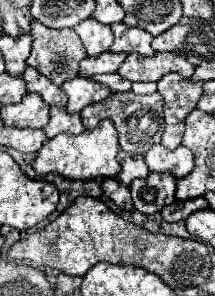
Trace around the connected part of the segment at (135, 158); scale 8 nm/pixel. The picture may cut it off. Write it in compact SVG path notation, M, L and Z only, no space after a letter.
M118 151L118 161L122 165L122 171L118 173L116 181L122 183L122 185L130 185L136 177L142 177L148 175L148 167L144 163L144 157L142 155L136 155L136 153L126 153L126 151Z

